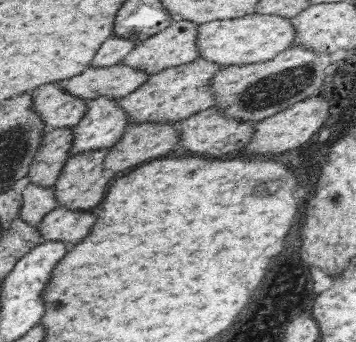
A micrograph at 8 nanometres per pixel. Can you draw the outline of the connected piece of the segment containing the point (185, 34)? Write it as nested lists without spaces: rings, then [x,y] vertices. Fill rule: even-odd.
[[[177,20],[137,45],[125,63],[153,74],[173,65],[187,64],[201,57],[199,26],[195,20]]]

